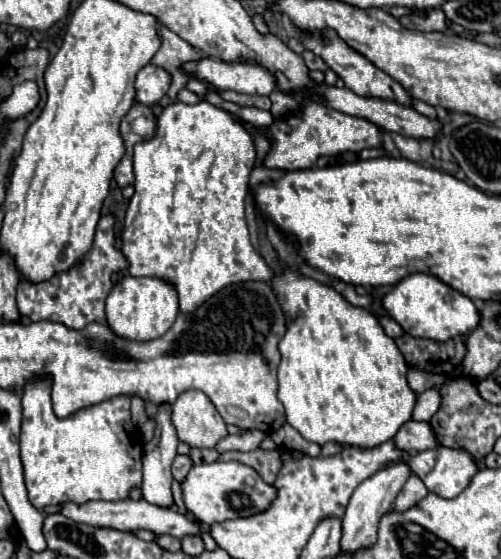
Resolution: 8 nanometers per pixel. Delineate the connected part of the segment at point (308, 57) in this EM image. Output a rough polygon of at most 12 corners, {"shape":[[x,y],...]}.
{"shape":[[309,50],[301,54],[309,70],[327,70],[319,56]]}

